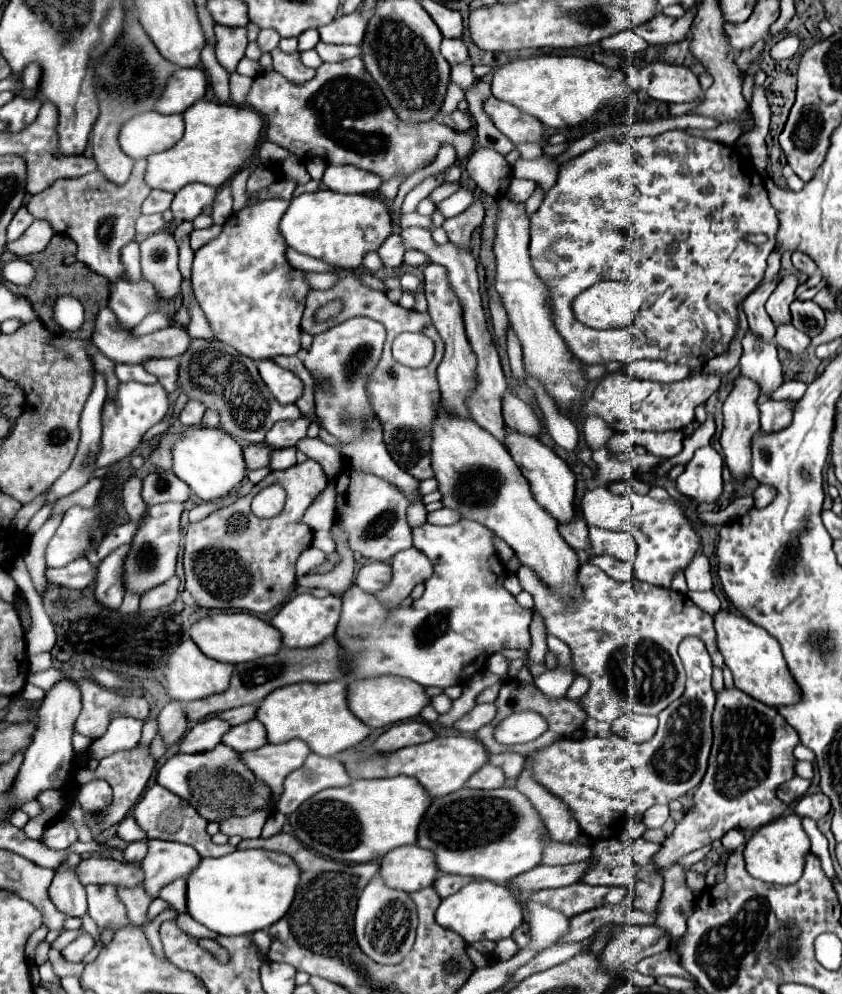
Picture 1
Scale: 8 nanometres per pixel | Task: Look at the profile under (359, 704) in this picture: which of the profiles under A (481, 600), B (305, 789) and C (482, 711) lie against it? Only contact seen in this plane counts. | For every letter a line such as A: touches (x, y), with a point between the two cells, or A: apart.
A: touches (389, 674)
B: apart
C: apart

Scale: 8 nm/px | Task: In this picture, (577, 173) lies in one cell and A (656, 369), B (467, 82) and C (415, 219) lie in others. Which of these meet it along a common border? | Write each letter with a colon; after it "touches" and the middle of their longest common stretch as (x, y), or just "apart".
A: touches (660, 360)
B: apart
C: apart

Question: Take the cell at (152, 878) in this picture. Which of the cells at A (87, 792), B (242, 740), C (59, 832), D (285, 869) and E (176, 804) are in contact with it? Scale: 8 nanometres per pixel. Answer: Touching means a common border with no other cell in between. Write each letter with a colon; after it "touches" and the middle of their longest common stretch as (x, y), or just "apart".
A: apart
B: apart
C: apart
D: touches (193, 868)
E: touches (178, 841)

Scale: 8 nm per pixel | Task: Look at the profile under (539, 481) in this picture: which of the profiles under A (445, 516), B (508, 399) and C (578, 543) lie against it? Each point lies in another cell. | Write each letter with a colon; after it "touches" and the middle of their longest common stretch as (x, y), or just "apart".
A: apart
B: touches (520, 432)
C: touches (569, 522)

